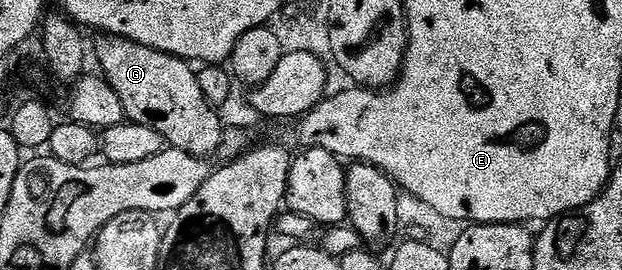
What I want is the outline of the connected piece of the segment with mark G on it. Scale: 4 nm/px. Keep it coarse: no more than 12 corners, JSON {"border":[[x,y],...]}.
{"border":[[102,35],[101,76],[127,122],[210,159],[219,110],[191,62]]}

